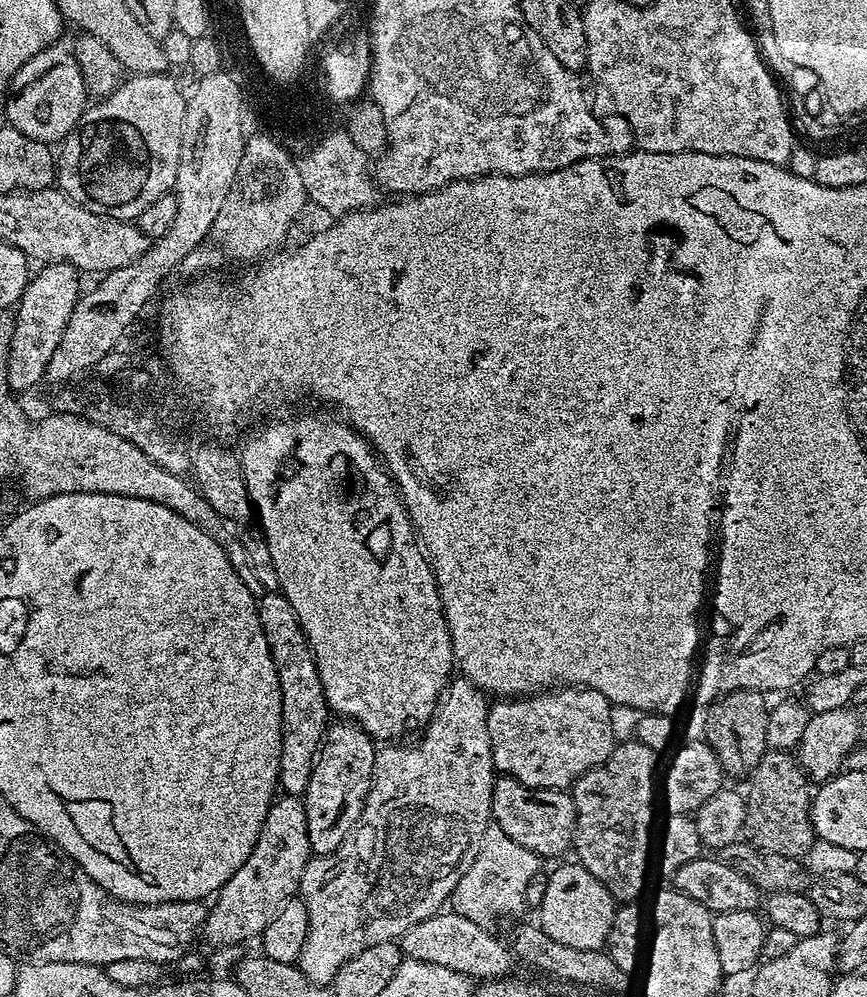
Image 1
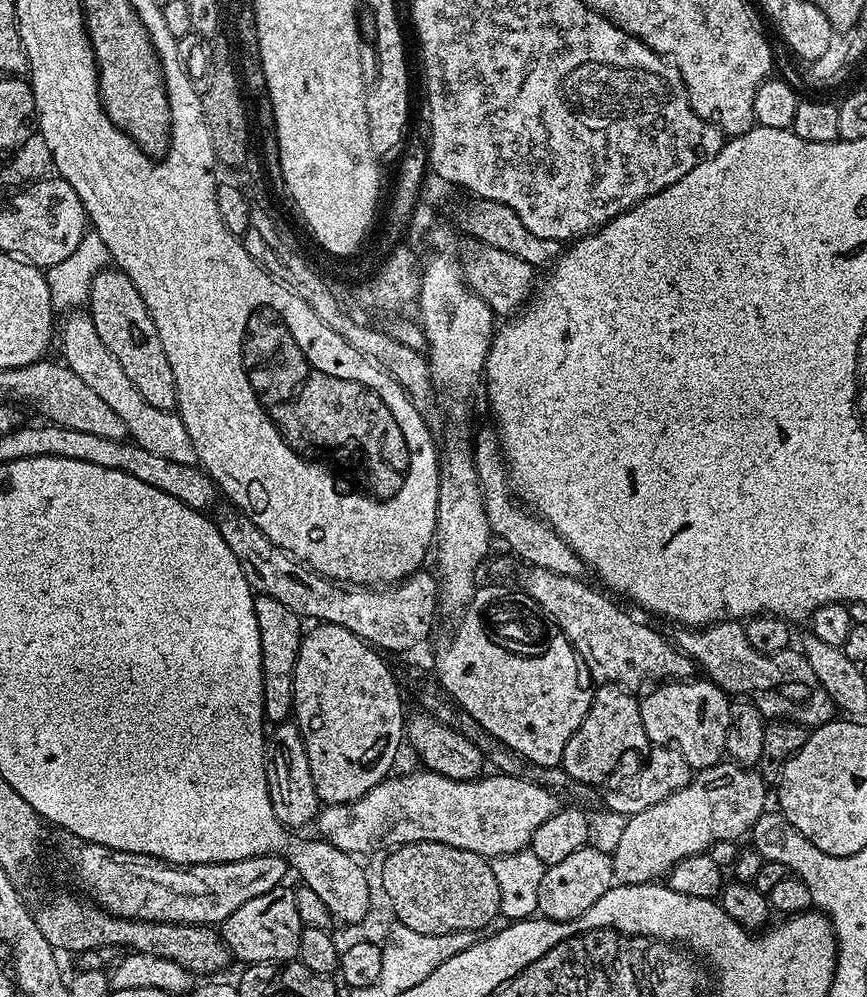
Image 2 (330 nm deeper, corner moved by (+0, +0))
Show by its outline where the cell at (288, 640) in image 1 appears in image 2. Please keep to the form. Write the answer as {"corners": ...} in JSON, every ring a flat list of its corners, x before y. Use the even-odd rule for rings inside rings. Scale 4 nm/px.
{"corners":[[256,596,254,602,254,618,258,618,258,634,262,644,262,706,264,718,269,725,283,724,293,715,292,703,294,702,294,666,298,660,300,637,302,635,301,617,294,614,294,610,286,610,282,602,269,596]]}

